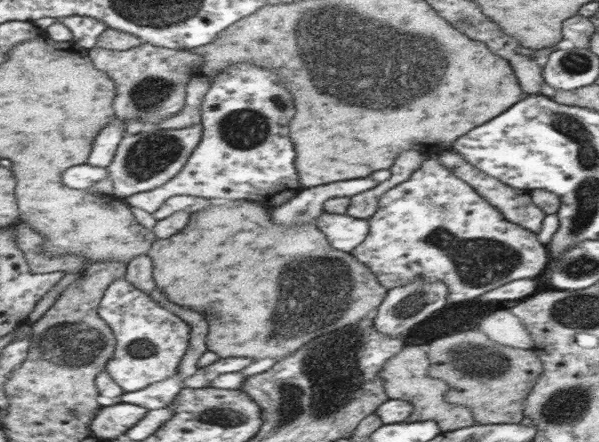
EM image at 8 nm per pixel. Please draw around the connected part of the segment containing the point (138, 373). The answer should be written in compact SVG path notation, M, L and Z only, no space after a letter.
M124 278L115 280L112 286L109 286L98 312L116 336L116 350L108 360L105 372L124 392L140 391L151 384L176 379L181 359L189 347L191 326L187 322L158 305L146 292Z

